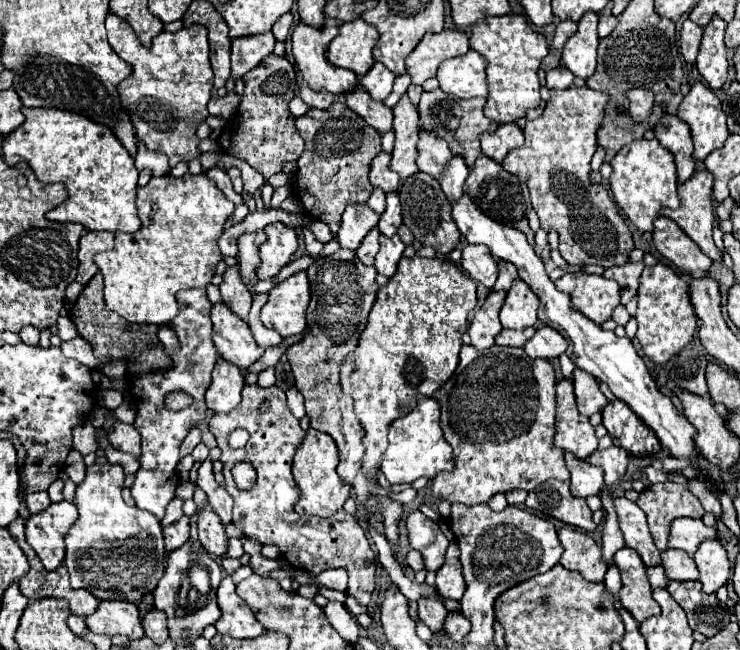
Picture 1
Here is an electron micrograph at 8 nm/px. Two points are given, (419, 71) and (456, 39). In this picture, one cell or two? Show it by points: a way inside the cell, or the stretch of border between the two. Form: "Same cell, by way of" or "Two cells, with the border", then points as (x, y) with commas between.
Same cell, by way of (440, 57)

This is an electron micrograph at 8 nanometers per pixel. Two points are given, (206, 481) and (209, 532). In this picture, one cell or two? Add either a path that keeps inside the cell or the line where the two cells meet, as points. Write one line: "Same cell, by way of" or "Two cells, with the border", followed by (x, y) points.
Two cells, with the border (208, 504), (210, 505), (212, 512), (215, 512), (225, 525)

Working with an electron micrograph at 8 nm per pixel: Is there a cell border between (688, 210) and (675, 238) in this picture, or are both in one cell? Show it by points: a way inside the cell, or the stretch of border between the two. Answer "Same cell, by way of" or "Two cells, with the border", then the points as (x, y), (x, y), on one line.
Two cells, with the border (659, 217), (665, 216), (665, 218), (670, 218), (670, 220), (676, 222), (713, 262)

